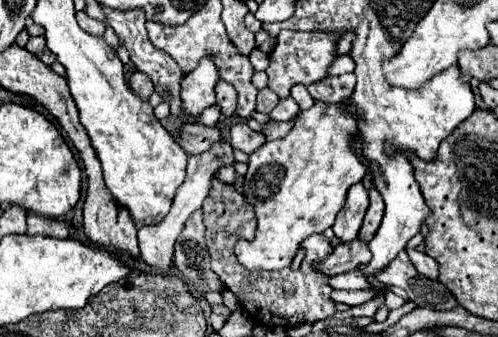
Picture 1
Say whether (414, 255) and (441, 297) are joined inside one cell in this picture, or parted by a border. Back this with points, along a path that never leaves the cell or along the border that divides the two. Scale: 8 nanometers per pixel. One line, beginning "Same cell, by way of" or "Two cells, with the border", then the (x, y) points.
Two cells, with the border (406, 250), (409, 260), (420, 272), (420, 275), (432, 277), (433, 280), (438, 279)

